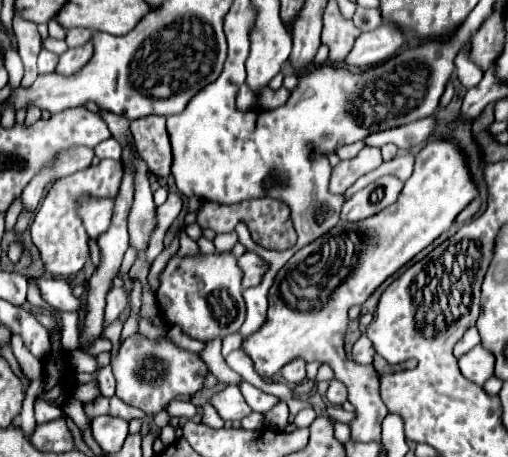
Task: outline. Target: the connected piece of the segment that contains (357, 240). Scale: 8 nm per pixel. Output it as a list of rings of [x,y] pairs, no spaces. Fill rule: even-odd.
[[[426,142],[416,156],[414,172],[404,182],[396,204],[364,222],[338,224],[322,238],[298,250],[276,274],[268,294],[268,320],[242,344],[246,354],[254,360],[256,372],[262,378],[272,378],[296,358],[330,364],[336,378],[346,384],[348,400],[356,408],[356,420],[350,422],[352,440],[380,440],[380,426],[388,414],[388,408],[380,398],[380,382],[374,366],[360,366],[346,358],[344,336],[350,322],[348,310],[354,304],[366,302],[392,274],[396,274],[418,252],[430,246],[442,232],[446,232],[458,212],[464,210],[474,198],[476,186],[470,180],[462,152],[452,142]],[[320,250],[354,250],[352,268],[338,286],[320,286],[320,274],[310,274],[310,260]]]

